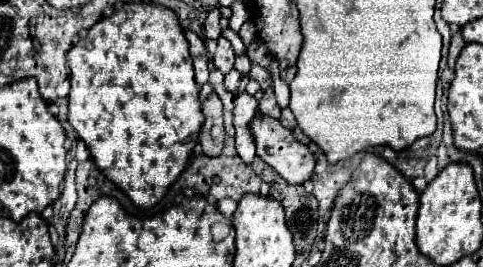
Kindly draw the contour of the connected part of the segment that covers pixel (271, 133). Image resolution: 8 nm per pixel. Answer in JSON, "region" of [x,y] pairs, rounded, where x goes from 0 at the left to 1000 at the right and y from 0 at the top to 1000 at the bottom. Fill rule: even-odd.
{"region":[[[530,431],[522,453],[518,453],[518,498],[526,513],[526,536],[530,536],[530,581],[555,610],[559,625],[567,625],[600,693],[625,693],[629,678],[638,678],[650,648],[650,618],[654,618],[654,596],[646,581],[646,566],[617,536],[609,513],[605,513],[605,491],[584,476],[576,446],[563,446],[563,438],[547,438],[547,431]]]}

